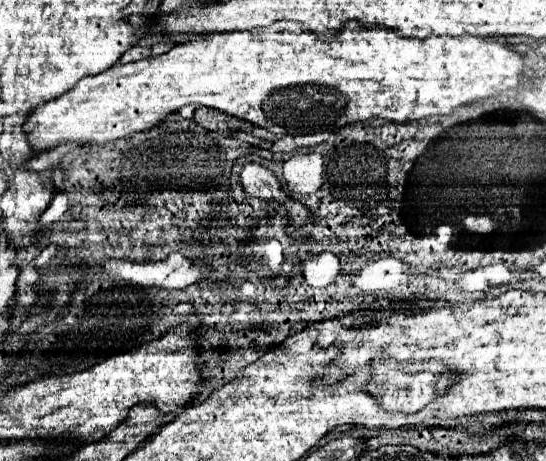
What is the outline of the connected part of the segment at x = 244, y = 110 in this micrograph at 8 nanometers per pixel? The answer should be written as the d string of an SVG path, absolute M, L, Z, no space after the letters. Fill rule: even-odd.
M356 20L344 24L340 32L320 38L305 24L276 22L266 28L220 32L174 44L166 54L130 64L114 64L102 74L86 76L60 98L36 106L24 122L24 132L36 154L60 144L110 144L134 132L150 130L186 104L216 108L278 136L328 132L354 122L366 122L372 116L392 122L412 122L434 114L450 114L458 106L518 88L522 68L524 56L498 38L428 36L416 40L402 38L386 28L360 28Z

